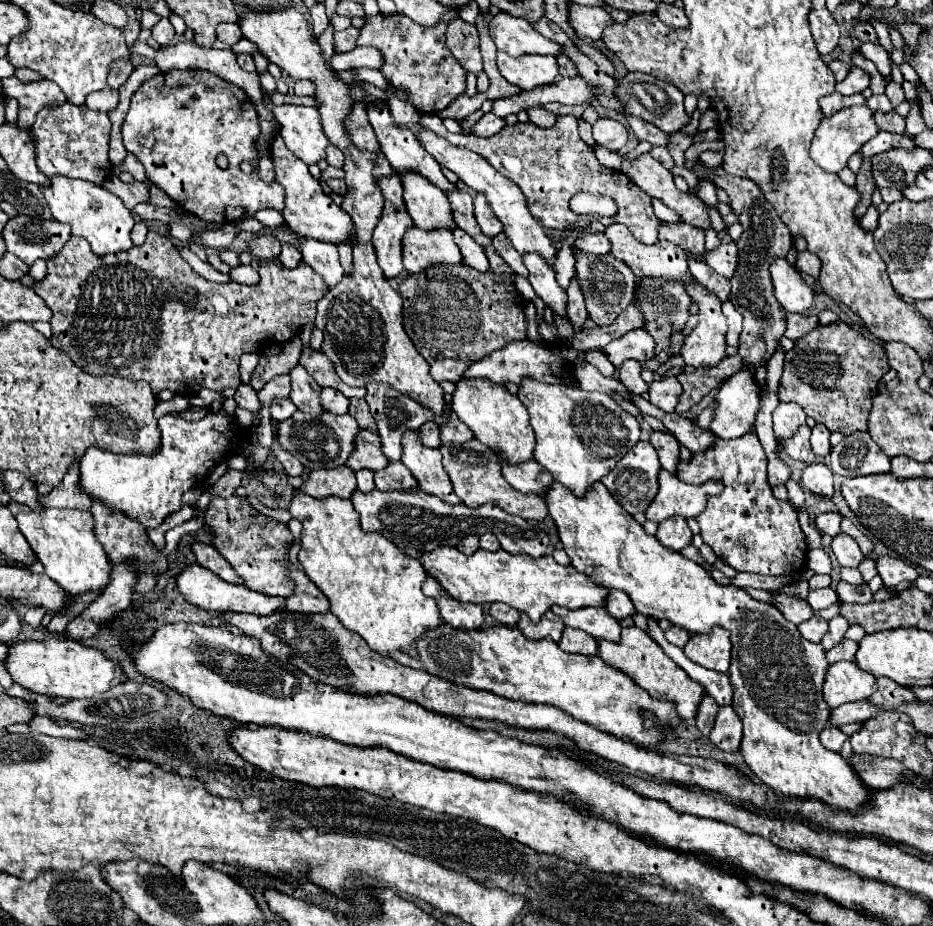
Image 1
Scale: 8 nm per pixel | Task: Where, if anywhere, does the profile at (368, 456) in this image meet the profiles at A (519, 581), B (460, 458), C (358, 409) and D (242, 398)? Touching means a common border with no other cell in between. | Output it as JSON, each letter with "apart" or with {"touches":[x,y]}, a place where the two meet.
{"A":"apart","B":"apart","C":{"touches":[369,430]},"D":"apart"}

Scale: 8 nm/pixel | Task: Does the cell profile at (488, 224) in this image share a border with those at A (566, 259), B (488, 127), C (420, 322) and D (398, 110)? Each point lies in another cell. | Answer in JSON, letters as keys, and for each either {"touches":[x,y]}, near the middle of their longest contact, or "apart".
{"A":"apart","B":"apart","C":{"touches":[476,219]},"D":"apart"}

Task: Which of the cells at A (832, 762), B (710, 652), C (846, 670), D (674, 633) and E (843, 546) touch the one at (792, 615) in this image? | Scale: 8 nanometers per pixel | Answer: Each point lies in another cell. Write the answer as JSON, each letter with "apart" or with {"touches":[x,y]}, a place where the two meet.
{"A":{"touches":[783,615]},"B":"apart","C":"apart","D":"apart","E":"apart"}

